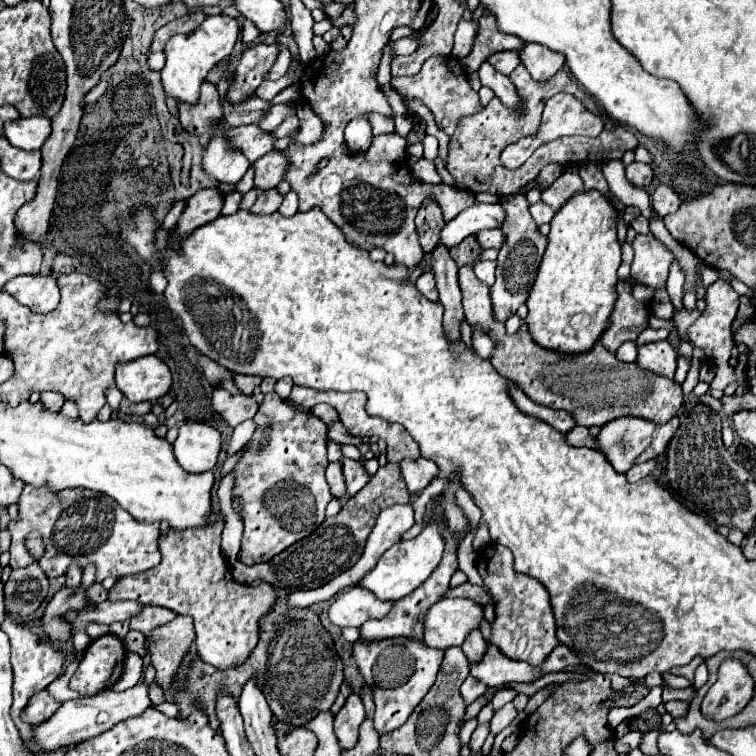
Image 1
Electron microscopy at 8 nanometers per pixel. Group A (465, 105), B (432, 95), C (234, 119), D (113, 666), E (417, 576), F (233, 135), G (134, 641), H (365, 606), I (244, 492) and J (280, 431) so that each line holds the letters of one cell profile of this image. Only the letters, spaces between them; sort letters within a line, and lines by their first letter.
A B
C
D
E
F
G
H
I J

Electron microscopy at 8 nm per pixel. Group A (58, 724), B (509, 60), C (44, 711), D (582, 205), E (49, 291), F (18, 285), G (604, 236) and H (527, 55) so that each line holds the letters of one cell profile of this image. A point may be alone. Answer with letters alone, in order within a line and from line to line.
A
B
C
D G
E F
H

